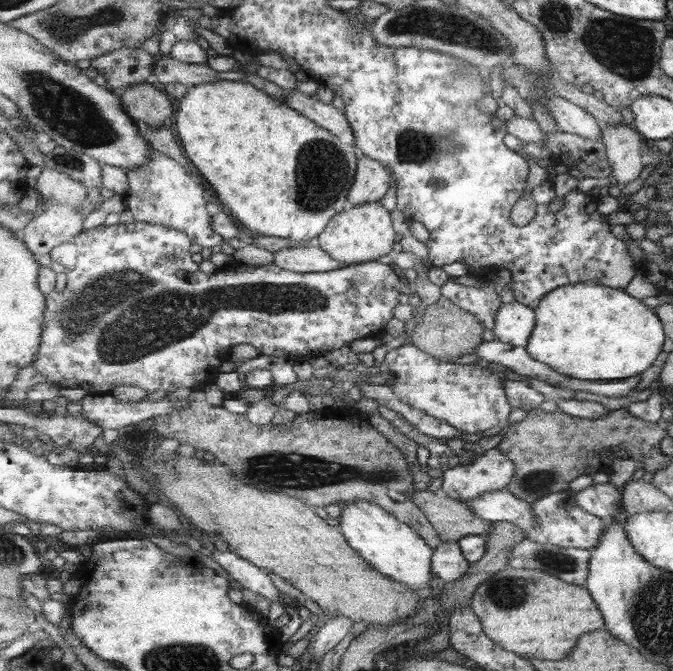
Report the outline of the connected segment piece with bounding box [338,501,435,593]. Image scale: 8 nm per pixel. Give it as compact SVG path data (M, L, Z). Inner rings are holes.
M368 501L347 503L342 509L339 521L338 527L346 535L350 545L379 572L397 582L403 582L405 586L411 586L413 590L427 593L435 576L432 569L435 548L429 545L414 527L401 522L381 506Z

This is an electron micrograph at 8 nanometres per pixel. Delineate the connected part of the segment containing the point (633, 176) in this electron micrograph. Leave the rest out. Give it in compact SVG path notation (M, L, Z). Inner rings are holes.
M604 124L602 140L619 187L637 180L645 170L642 134L631 124Z

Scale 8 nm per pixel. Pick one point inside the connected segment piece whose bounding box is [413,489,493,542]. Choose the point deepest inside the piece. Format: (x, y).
(453, 519)

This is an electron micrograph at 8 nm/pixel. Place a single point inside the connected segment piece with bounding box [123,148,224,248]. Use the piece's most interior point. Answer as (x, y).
(162, 192)

